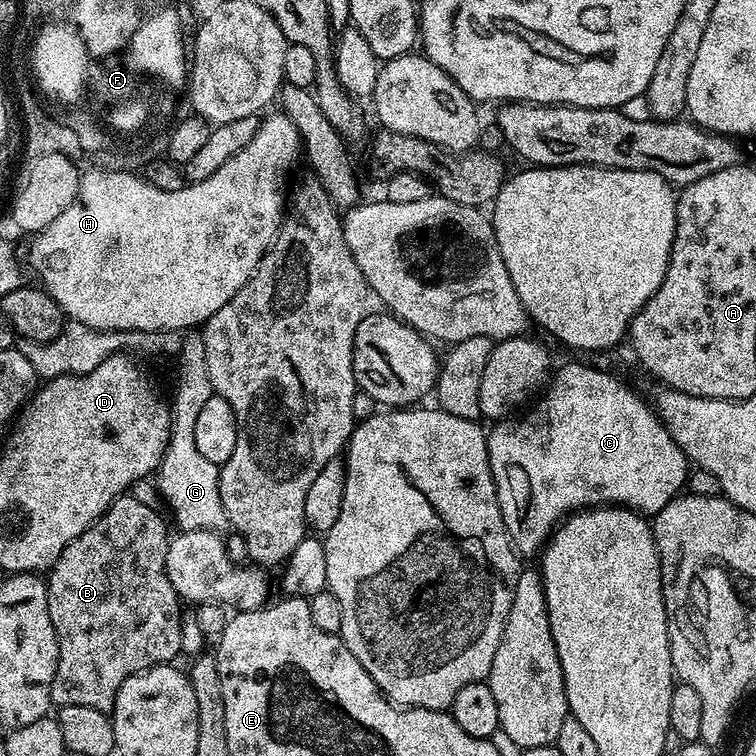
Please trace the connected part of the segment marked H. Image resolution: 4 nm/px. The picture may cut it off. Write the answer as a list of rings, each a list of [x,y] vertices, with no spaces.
[[[282,110],[275,111],[269,111],[263,117],[265,120],[261,119],[257,123],[254,138],[250,138],[250,142],[246,142],[246,146],[242,146],[242,150],[238,150],[238,154],[234,158],[230,158],[230,162],[226,162],[226,166],[218,166],[218,170],[214,170],[214,174],[210,174],[210,178],[185,183],[184,187],[178,190],[170,190],[169,192],[158,190],[158,186],[154,186],[142,178],[99,175],[95,170],[85,171],[80,177],[78,194],[74,198],[74,202],[70,202],[70,206],[66,206],[66,210],[62,210],[62,214],[58,218],[54,218],[54,222],[50,222],[50,226],[46,226],[29,239],[32,241],[28,244],[26,264],[27,267],[28,264],[32,267],[33,274],[40,279],[37,280],[39,287],[48,292],[50,298],[54,298],[54,302],[58,302],[58,306],[64,311],[64,315],[69,321],[97,328],[100,332],[163,332],[173,330],[172,328],[192,330],[197,326],[203,326],[214,313],[222,310],[222,306],[226,306],[226,302],[230,302],[230,298],[234,298],[234,294],[238,294],[238,290],[242,290],[242,286],[252,276],[258,262],[271,246],[276,232],[280,229],[280,222],[284,218],[286,211],[284,175],[291,170],[292,163],[299,156],[301,159],[302,141],[300,131],[296,129],[291,118]]]

